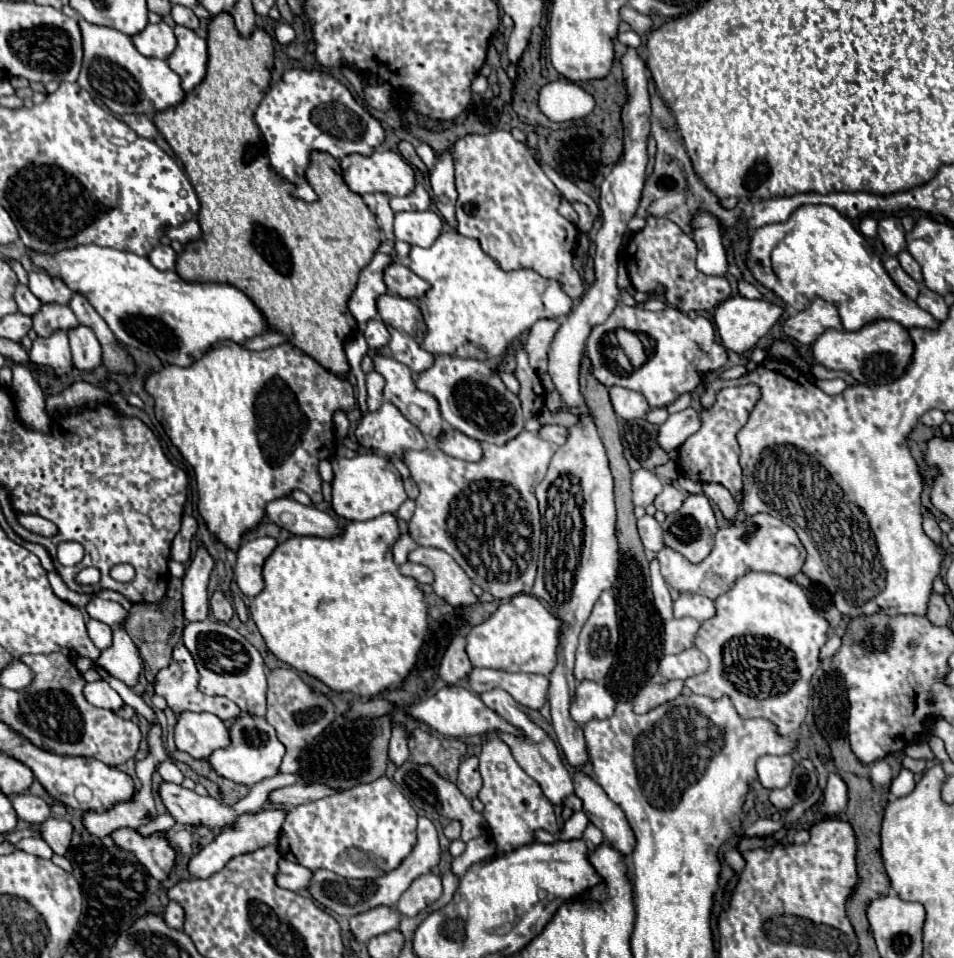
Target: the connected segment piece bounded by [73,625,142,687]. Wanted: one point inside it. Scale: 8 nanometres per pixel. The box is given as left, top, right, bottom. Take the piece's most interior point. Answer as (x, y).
(122, 660)

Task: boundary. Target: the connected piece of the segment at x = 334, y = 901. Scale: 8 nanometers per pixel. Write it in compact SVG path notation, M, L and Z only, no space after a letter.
M418 817L418 829L416 829L416 835L418 835L418 841L412 849L412 853L390 873L378 877L378 879L344 879L332 871L326 871L326 869L316 869L312 871L312 877L310 877L310 883L306 887L310 899L322 907L326 907L328 911L334 911L342 917L352 917L352 915L358 915L358 913L364 913L364 911L370 911L374 907L394 907L400 899L400 895L410 887L410 883L432 871L438 863L440 863L440 847L438 847L438 833L436 833L436 827L432 825L430 819L426 817Z

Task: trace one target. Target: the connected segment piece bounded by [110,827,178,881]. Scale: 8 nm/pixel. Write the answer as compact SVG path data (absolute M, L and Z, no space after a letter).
M120 827L110 835L118 849L134 853L156 881L166 881L176 865L178 851L170 845L166 831L140 835L136 829Z

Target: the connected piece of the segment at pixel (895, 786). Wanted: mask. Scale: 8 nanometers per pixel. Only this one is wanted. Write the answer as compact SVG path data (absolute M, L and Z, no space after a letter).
M902 769L900 775L892 781L892 785L890 785L890 793L892 793L894 797L904 797L904 795L910 795L910 793L914 791L914 787L916 787L916 783L914 783L914 775L912 775L910 771Z

